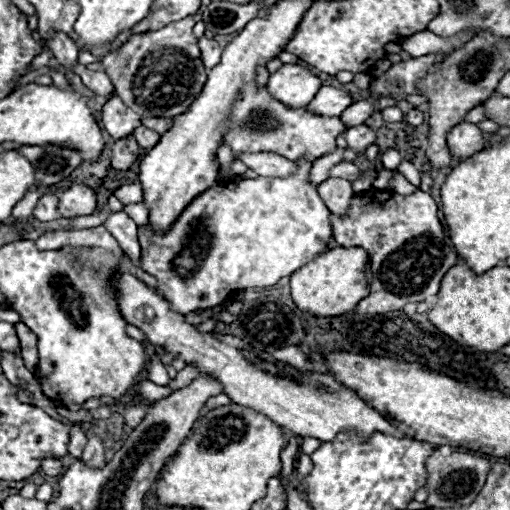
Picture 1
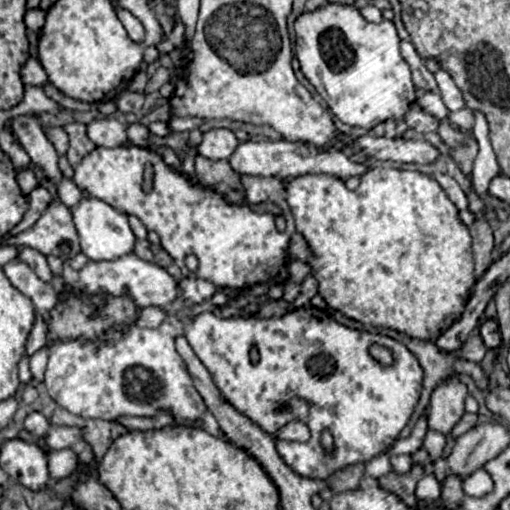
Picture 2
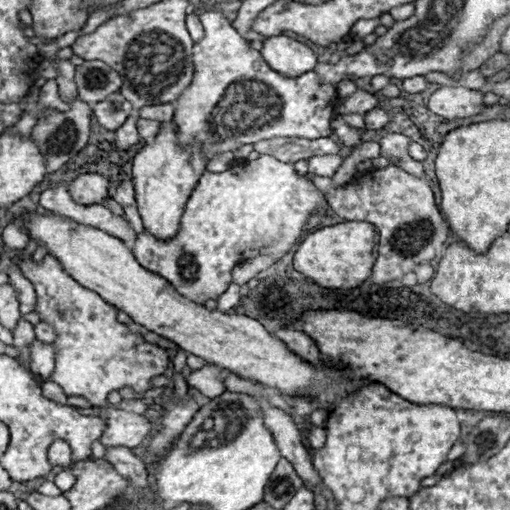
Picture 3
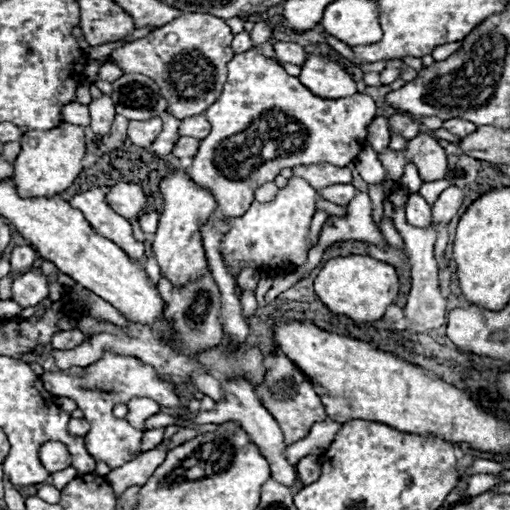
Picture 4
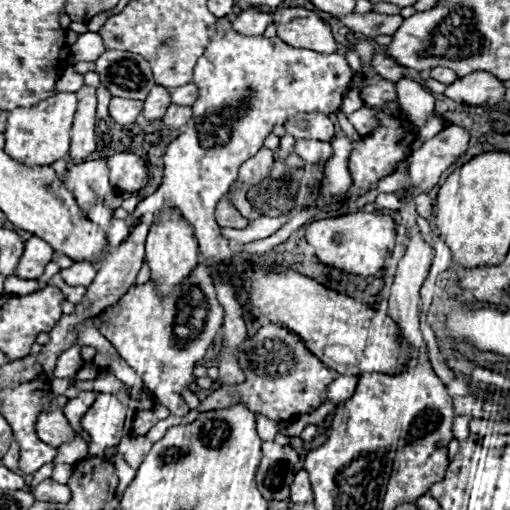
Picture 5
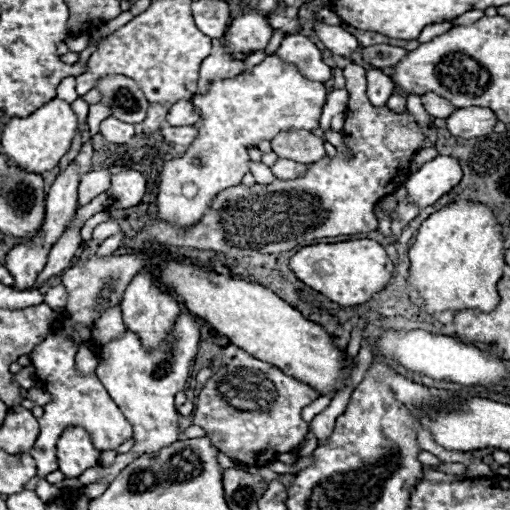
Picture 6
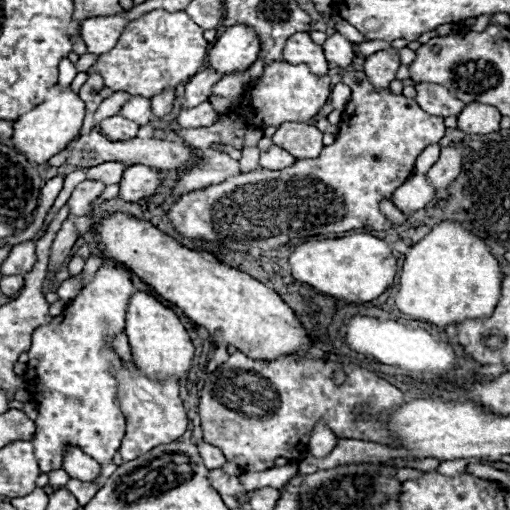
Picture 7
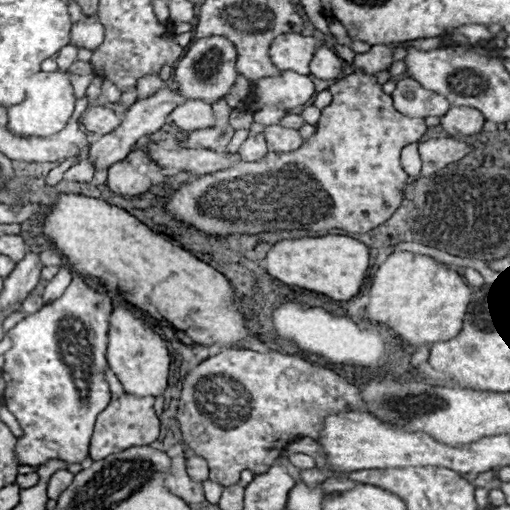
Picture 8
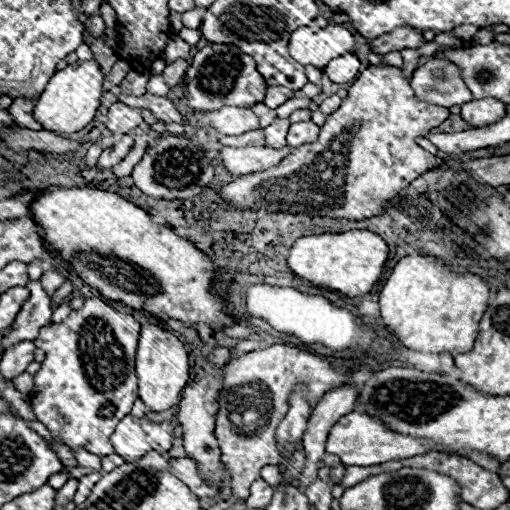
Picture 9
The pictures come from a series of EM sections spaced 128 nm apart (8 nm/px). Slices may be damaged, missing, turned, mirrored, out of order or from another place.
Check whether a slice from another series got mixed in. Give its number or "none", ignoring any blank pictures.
2

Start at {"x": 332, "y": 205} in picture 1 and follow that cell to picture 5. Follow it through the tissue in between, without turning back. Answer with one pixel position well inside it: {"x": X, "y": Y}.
{"x": 313, "y": 152}

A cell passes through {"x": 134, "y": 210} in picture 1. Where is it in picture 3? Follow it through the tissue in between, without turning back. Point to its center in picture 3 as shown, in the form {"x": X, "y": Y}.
{"x": 131, "y": 213}

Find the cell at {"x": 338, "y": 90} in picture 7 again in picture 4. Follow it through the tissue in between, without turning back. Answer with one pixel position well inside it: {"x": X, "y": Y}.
{"x": 376, "y": 194}

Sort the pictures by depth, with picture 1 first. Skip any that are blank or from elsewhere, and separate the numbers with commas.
1, 3, 4, 5, 6, 7, 8, 9

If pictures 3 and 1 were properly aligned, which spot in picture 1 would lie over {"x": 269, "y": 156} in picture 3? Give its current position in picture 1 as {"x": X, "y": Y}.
{"x": 271, "y": 175}

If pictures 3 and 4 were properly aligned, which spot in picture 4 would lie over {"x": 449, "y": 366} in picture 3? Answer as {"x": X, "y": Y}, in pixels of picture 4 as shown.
{"x": 456, "y": 412}

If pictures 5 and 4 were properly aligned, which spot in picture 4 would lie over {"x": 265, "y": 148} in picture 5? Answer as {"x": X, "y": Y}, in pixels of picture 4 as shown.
{"x": 279, "y": 183}

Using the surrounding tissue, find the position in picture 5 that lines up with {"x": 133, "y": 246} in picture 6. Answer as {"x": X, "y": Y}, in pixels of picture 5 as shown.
{"x": 148, "y": 225}

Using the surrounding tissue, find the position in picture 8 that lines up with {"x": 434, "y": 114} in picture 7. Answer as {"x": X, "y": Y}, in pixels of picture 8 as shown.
{"x": 415, "y": 120}

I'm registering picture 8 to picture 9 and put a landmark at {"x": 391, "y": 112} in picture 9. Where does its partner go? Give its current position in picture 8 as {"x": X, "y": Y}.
{"x": 373, "y": 117}

